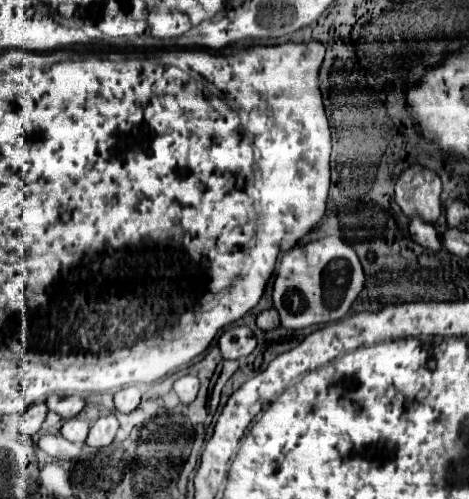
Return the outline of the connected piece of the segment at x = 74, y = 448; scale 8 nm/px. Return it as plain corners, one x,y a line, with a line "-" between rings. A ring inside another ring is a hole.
44,434
38,440
38,448
56,460
72,460
80,454
82,446
68,442
60,434

